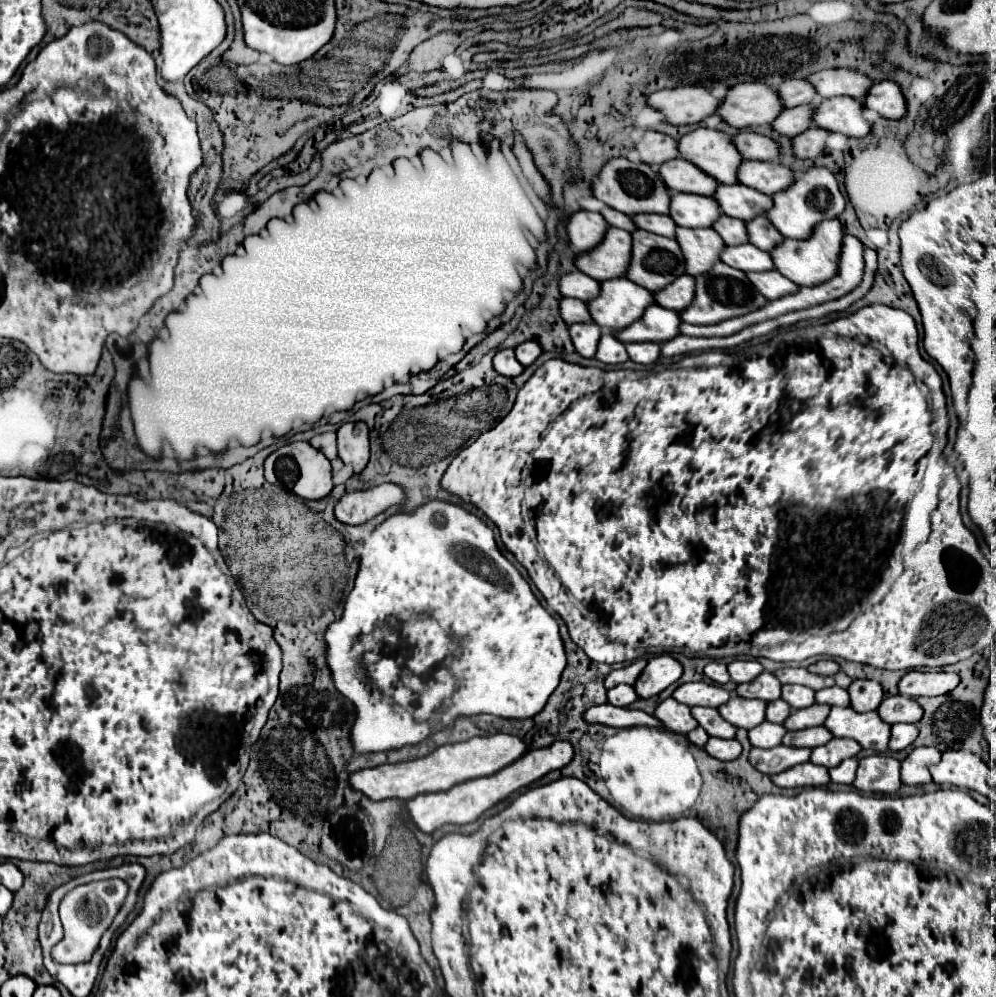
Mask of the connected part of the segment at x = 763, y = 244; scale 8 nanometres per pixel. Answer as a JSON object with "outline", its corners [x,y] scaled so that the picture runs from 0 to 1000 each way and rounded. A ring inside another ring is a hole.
{"outline":[[[760,217],[754,223],[750,223],[750,233],[752,233],[752,241],[756,247],[772,253],[778,247],[782,247],[788,237],[772,223],[770,217]]]}

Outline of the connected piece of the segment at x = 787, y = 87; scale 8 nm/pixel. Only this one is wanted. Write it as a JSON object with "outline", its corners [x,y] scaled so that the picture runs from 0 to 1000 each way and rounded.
{"outline":[[[788,80],[782,88],[780,88],[782,96],[786,98],[788,108],[796,108],[802,104],[814,104],[820,100],[820,90],[816,90],[816,86],[812,86],[812,82],[806,80]]]}

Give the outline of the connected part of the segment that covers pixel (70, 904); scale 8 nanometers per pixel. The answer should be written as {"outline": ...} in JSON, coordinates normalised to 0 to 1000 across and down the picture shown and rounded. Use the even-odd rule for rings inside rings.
{"outline":[[[121,881],[113,883],[101,883],[101,885],[89,885],[85,889],[73,891],[59,909],[59,919],[63,925],[65,939],[59,947],[53,951],[53,963],[63,965],[63,967],[83,967],[89,965],[95,953],[99,951],[99,943],[103,935],[111,929],[117,913],[126,905],[130,897],[130,889]]]}

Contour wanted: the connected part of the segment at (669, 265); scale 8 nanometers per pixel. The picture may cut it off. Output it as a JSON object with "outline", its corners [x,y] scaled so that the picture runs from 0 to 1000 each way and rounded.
{"outline":[[[650,231],[636,233],[636,255],[630,279],[650,289],[652,293],[666,291],[688,273],[688,259],[680,241],[652,235]]]}

